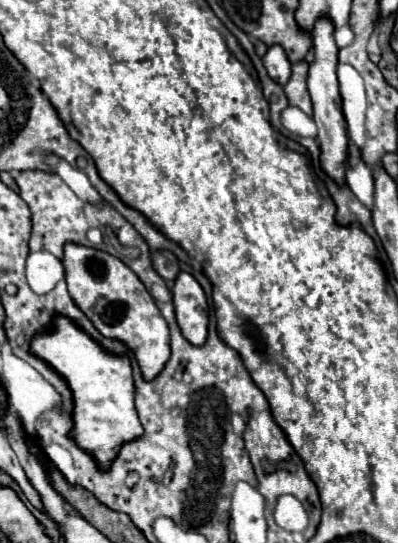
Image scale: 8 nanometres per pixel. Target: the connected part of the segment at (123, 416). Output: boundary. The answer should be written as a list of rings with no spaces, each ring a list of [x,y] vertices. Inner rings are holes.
[[[54,314],[50,324],[32,336],[30,354],[44,360],[50,368],[54,368],[66,380],[68,388],[72,390],[72,400],[74,400],[74,410],[72,410],[74,426],[70,430],[70,438],[88,456],[94,456],[94,462],[98,464],[98,468],[106,472],[106,468],[110,468],[110,464],[114,462],[114,456],[118,456],[118,448],[122,448],[122,444],[130,440],[138,440],[138,436],[142,436],[144,432],[142,422],[138,420],[136,406],[134,406],[134,378],[132,378],[132,366],[130,366],[128,356],[126,354],[116,356],[116,354],[106,352],[94,338],[82,332],[82,328],[74,324],[74,320],[62,314]]]

